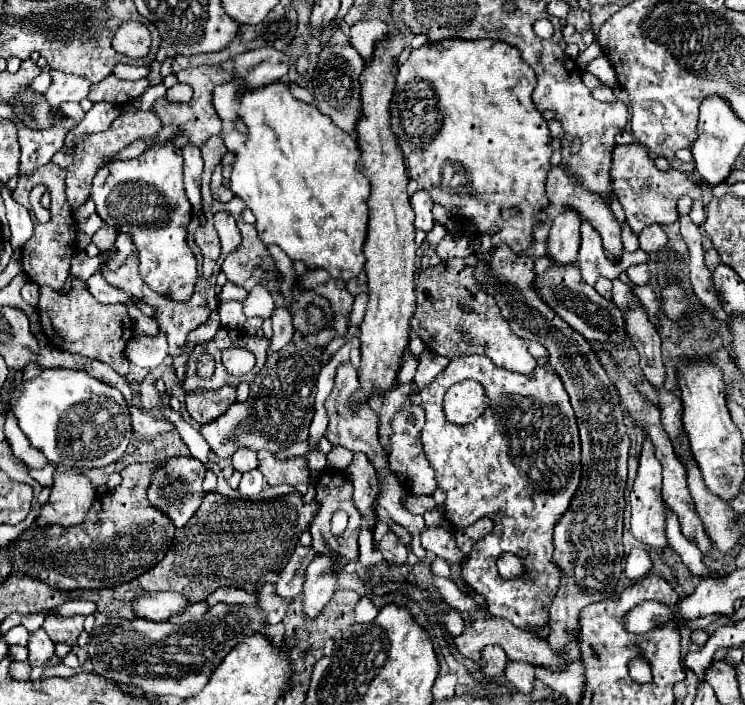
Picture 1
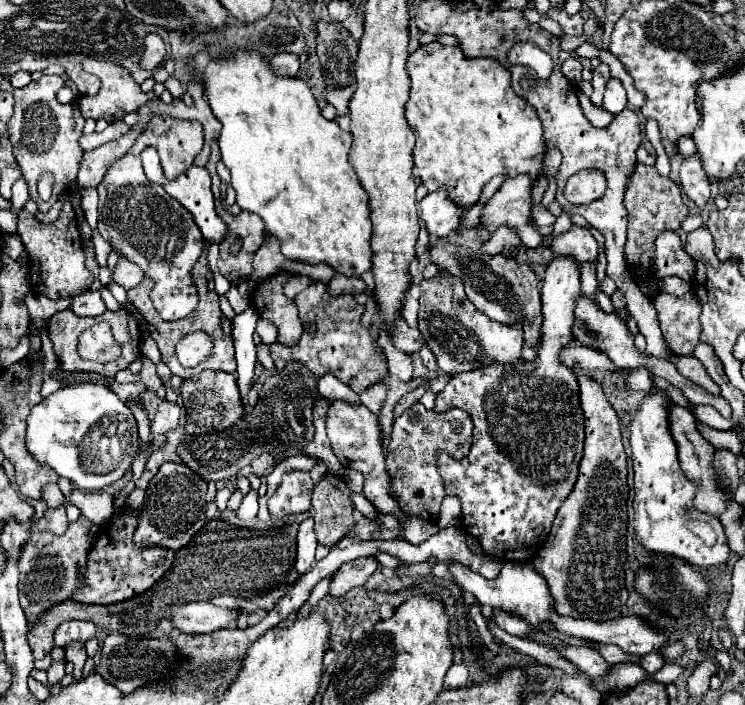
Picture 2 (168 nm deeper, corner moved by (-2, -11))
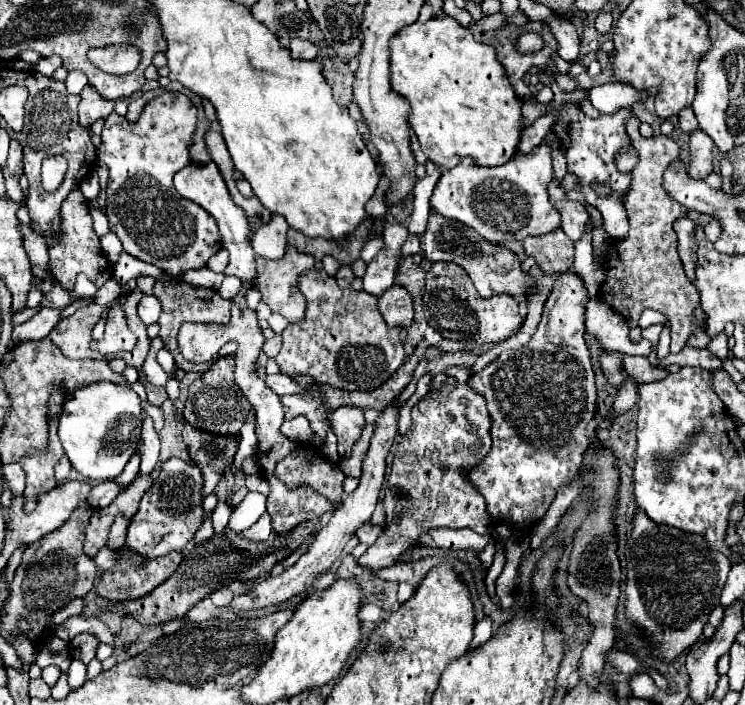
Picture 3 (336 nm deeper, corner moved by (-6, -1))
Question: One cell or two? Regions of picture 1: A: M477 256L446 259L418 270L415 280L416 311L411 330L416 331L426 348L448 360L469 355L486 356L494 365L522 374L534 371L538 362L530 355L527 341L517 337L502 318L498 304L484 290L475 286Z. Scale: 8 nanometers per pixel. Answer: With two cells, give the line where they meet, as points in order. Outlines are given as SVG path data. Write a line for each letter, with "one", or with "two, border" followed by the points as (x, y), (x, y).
A: one

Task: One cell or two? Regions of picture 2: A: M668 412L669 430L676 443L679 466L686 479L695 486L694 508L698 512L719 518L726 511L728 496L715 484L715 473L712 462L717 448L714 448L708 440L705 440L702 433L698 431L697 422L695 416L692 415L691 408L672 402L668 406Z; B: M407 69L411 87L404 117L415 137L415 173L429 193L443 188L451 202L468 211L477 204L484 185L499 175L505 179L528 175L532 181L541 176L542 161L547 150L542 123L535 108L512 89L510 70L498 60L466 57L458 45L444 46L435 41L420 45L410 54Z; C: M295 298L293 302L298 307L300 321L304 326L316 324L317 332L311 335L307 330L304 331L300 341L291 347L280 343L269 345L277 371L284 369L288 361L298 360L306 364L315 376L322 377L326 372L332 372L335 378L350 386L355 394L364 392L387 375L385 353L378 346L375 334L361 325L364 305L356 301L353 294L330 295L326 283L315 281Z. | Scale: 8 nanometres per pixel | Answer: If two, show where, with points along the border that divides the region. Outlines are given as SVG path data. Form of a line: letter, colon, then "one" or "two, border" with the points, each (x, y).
A: one
B: one
C: one

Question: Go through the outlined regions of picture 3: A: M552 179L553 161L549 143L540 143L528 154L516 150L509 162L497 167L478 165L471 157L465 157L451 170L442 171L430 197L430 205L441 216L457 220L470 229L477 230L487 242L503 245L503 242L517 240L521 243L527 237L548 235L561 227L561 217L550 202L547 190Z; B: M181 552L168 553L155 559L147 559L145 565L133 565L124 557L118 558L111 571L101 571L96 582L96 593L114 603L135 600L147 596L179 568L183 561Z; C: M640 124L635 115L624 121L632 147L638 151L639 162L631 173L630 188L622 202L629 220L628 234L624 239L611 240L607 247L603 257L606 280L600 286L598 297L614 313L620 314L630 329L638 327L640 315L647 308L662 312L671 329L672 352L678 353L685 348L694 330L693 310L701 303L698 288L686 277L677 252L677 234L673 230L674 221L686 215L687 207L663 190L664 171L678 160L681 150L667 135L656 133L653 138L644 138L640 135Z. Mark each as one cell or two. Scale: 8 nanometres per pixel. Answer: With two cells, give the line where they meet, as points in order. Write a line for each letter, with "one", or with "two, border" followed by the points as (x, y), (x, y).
A: one
B: one
C: one

